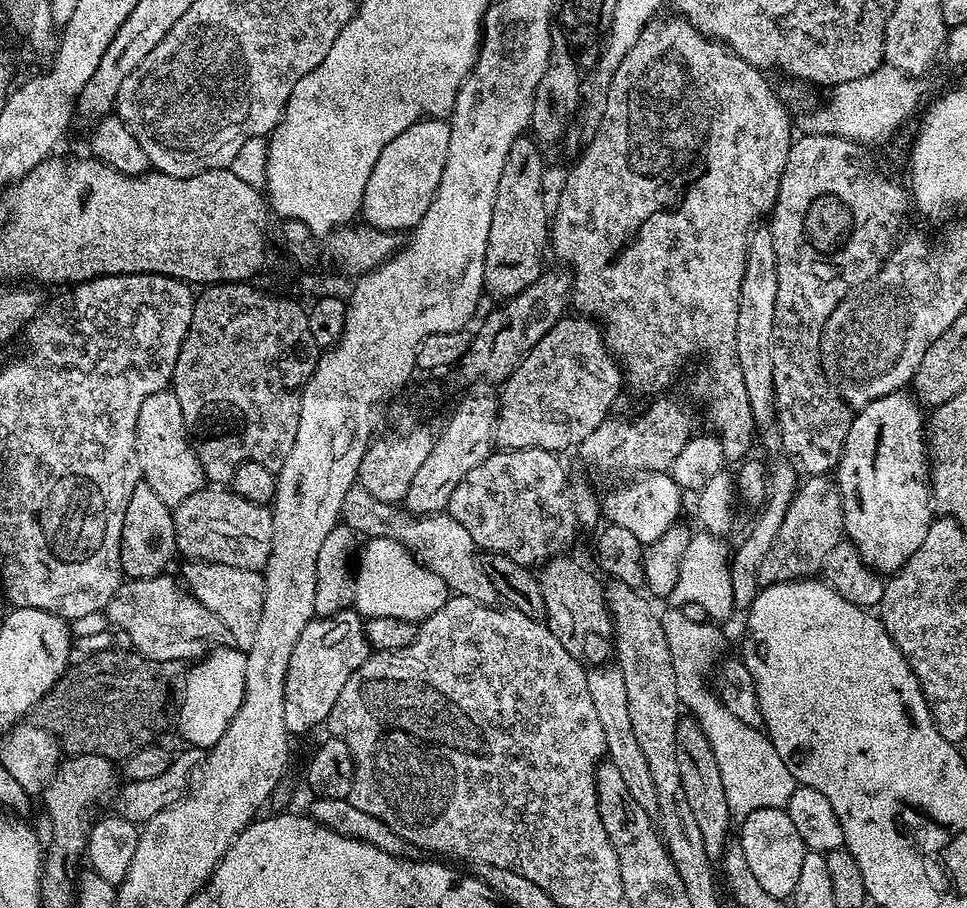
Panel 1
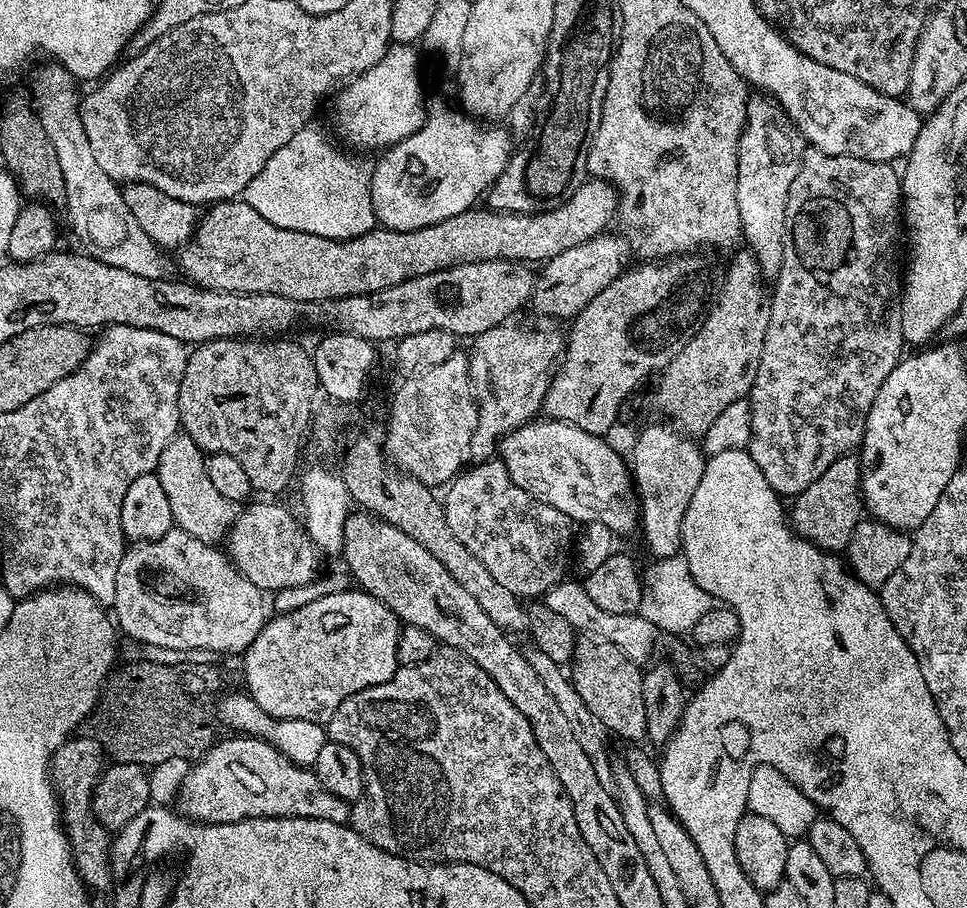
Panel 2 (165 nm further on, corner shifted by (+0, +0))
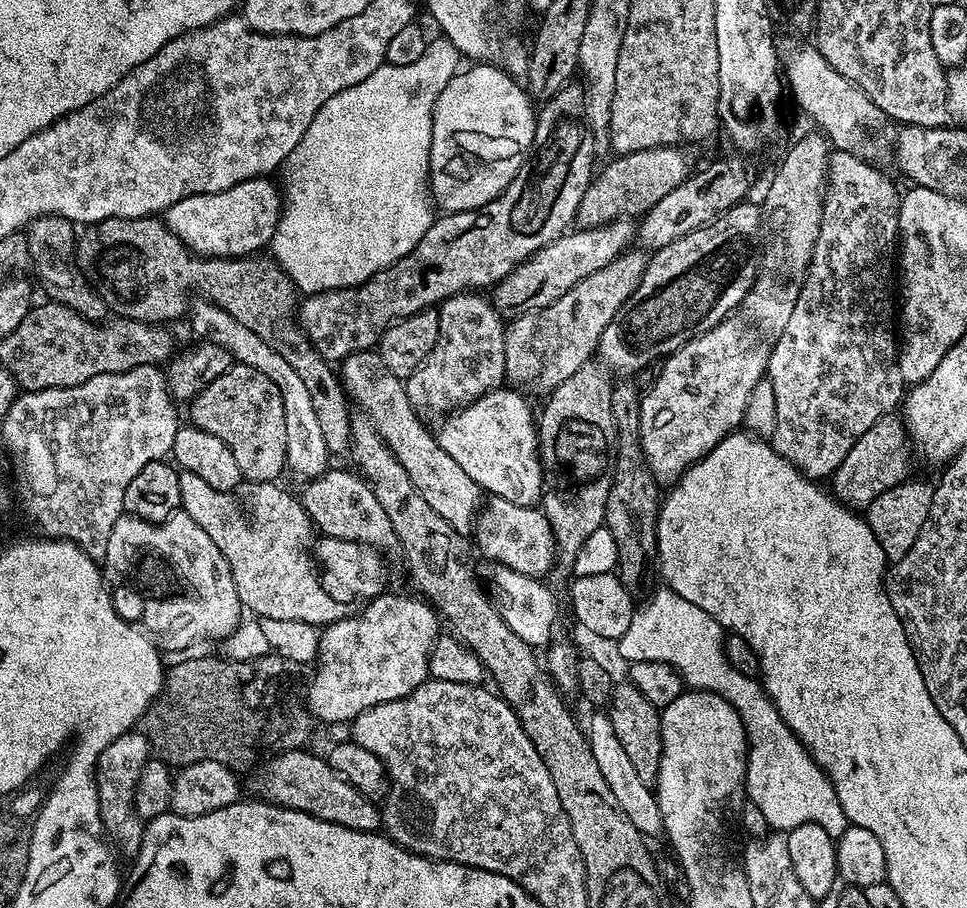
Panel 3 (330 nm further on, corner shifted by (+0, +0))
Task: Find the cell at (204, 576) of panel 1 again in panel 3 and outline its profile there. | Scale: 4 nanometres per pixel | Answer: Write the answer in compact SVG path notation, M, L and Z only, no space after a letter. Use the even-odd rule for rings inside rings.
M183 510L159 524L137 516L120 516L108 535L102 564L112 571L114 579L125 580L140 591L144 599L143 627L161 649L178 651L210 636L224 638L240 621L240 599L222 550Z

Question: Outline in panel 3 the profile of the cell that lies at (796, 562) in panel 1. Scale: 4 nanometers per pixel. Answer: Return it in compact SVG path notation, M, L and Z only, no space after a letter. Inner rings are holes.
M895 411L880 417L854 446L850 446L850 454L842 458L830 477L830 491L841 504L848 505L853 510L867 510L870 502L878 498L888 488L893 488L909 479L914 461L914 449L904 428L904 421Z

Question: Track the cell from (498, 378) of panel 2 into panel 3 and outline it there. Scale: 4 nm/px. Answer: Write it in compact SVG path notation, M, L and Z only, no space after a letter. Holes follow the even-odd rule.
M640 250L632 251L625 251L608 266L602 267L602 270L582 278L577 285L558 298L558 302L539 308L536 312L525 312L505 327L504 375L509 385L532 384L536 380L537 390L541 394L547 394L554 391L566 378L570 378L574 370L593 359L602 338L602 330L610 326L614 314L618 314L626 298L634 294L644 273L645 253Z

